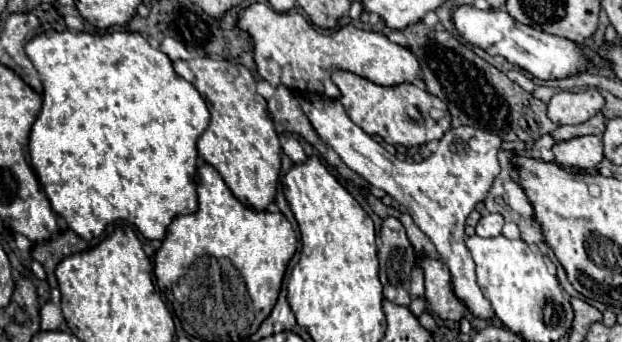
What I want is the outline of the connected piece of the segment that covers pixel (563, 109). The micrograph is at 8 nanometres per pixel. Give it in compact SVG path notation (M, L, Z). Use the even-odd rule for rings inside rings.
M596 88L580 92L558 92L548 102L548 118L556 124L582 124L604 108L604 98Z

